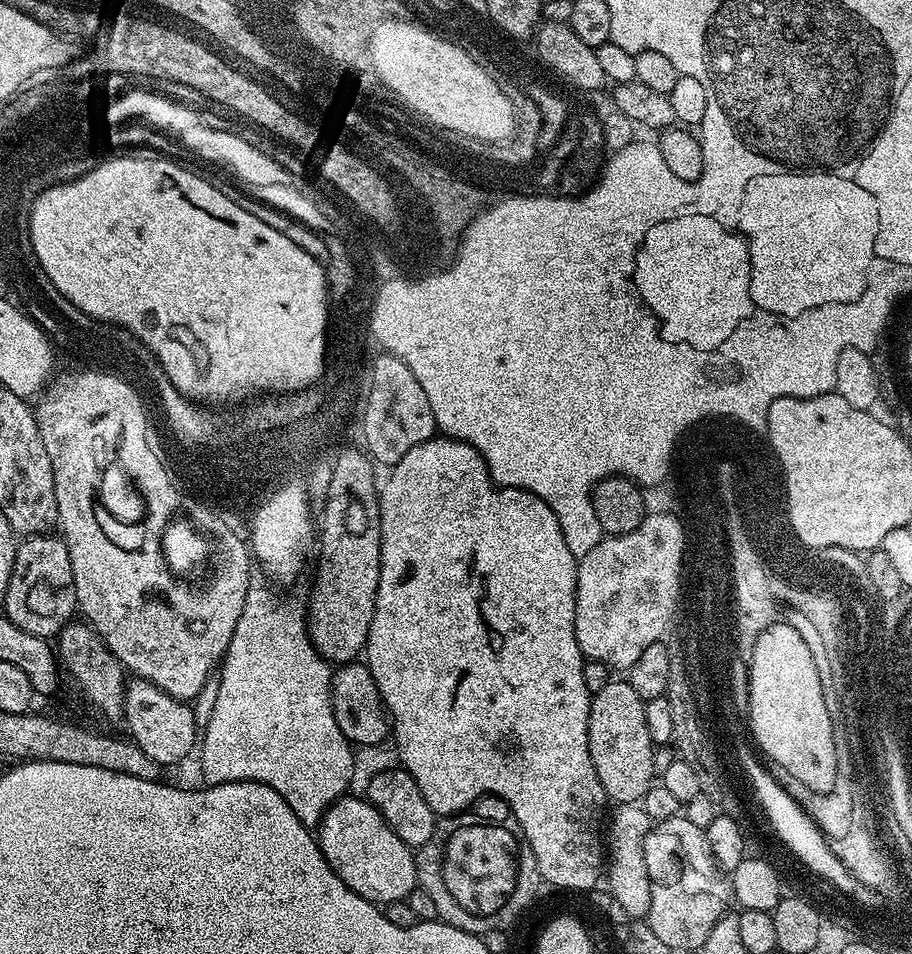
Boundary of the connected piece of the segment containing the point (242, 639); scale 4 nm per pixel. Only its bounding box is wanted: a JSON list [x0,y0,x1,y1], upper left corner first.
[198,587,354,830]

